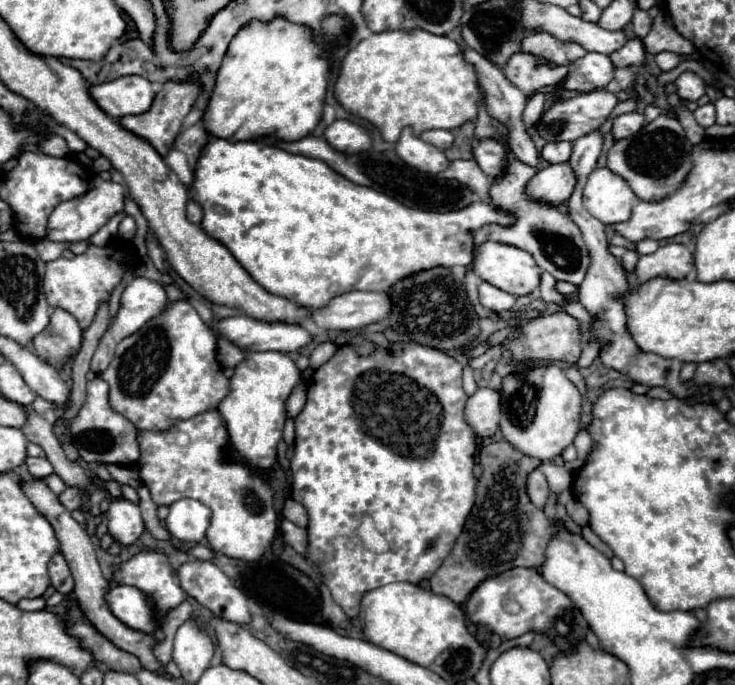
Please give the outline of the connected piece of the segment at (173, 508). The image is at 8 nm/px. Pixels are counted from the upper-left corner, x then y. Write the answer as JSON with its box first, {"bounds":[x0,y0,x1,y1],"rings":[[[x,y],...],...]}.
{"bounds":[165,498,211,542],"rings":[[[183,498],[169,506],[165,526],[171,532],[171,536],[183,542],[201,542],[205,538],[209,518],[211,510],[205,504],[191,498]]]}

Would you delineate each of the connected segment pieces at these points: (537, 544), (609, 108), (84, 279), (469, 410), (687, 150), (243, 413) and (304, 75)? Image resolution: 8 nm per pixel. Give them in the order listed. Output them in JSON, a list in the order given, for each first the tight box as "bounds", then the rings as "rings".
[{"bounds":[429,440,553,604],"rings":[[[505,440],[481,448],[483,476],[477,484],[477,500],[457,544],[429,580],[435,594],[461,604],[477,588],[477,584],[489,576],[497,576],[515,566],[541,566],[543,550],[553,536],[553,526],[549,524],[545,512],[531,504],[525,492],[525,478],[537,468],[537,464],[539,460],[517,452]]]},{"bounds":[537,90,619,142],"rings":[[[605,90],[579,94],[579,96],[573,96],[573,98],[561,98],[541,116],[541,120],[537,124],[537,132],[547,142],[559,142],[559,140],[575,142],[577,138],[581,138],[581,136],[585,136],[593,130],[599,130],[603,126],[603,122],[611,116],[617,102],[619,102],[617,96],[613,92],[605,92]]]},{"bounds":[43,244,131,330],"rings":[[[89,244],[89,248],[79,256],[71,256],[71,258],[59,256],[57,260],[47,262],[45,266],[47,266],[47,272],[43,278],[43,288],[45,288],[47,302],[51,306],[57,306],[73,314],[83,330],[93,322],[99,306],[111,298],[115,286],[121,284],[127,268],[131,268],[115,262],[111,256],[103,254],[103,248],[95,244]]]},{"bounds":[465,388,501,438],"rings":[[[479,388],[467,400],[465,418],[481,438],[495,436],[501,418],[501,394],[493,388]]]},{"bounds":[607,114,693,200],"rings":[[[661,114],[651,124],[643,126],[639,134],[615,142],[607,154],[607,168],[613,170],[613,174],[621,174],[621,178],[629,182],[629,188],[635,192],[637,198],[661,200],[669,196],[673,190],[677,190],[689,174],[691,148],[693,144],[687,140],[679,120]]]},{"bounds":[219,352,301,468],"rings":[[[247,352],[229,382],[231,392],[219,404],[229,430],[229,456],[251,468],[271,468],[277,460],[277,444],[283,440],[287,420],[287,398],[301,384],[301,372],[283,352]]]},{"bounds":[203,18,329,142],"rings":[[[273,18],[271,22],[253,20],[245,24],[229,44],[225,60],[217,72],[217,86],[203,114],[205,128],[211,136],[231,142],[265,140],[265,134],[273,134],[273,138],[281,138],[281,142],[297,142],[297,138],[311,134],[321,118],[327,80],[329,64],[313,44],[309,28],[291,24],[283,18]]]}]

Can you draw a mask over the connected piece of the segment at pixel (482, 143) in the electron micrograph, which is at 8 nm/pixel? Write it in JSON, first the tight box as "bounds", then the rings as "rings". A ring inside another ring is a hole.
{"bounds":[473,138,509,178],"rings":[[[491,138],[479,140],[477,146],[473,148],[473,156],[475,156],[479,168],[491,178],[497,178],[497,174],[501,174],[501,170],[505,170],[505,158],[509,158],[507,148]]]}

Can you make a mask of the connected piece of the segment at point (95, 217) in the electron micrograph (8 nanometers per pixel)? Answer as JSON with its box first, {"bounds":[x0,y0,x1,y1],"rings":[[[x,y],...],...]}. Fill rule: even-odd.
{"bounds":[47,178,125,242],"rings":[[[95,178],[89,186],[89,190],[83,196],[77,196],[73,200],[61,202],[53,214],[49,216],[49,230],[47,230],[47,240],[55,240],[55,242],[79,242],[79,240],[87,240],[89,236],[93,236],[101,226],[105,226],[105,222],[113,216],[123,212],[123,204],[125,204],[125,186],[117,184],[113,180],[105,182],[101,178]]]}

